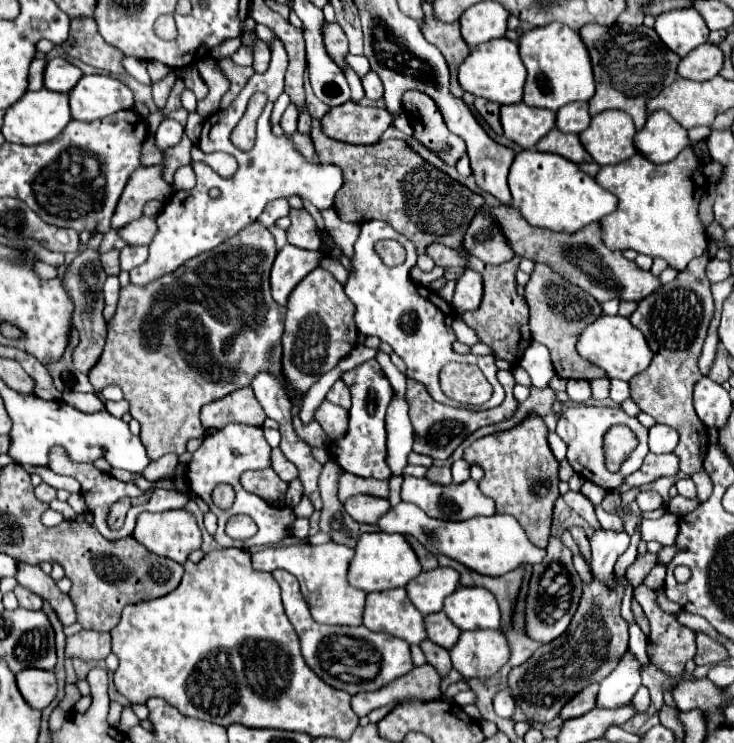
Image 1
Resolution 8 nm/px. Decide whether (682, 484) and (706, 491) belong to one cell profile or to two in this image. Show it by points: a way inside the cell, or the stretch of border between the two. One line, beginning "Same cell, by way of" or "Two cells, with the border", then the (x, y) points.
Two cells, with the border (691, 476), (692, 481), (694, 481), (697, 487), (697, 498)

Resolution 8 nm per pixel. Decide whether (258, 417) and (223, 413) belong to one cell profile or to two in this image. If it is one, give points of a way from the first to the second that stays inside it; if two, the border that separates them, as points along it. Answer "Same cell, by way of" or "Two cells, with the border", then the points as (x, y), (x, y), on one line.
Same cell, by way of (238, 411)

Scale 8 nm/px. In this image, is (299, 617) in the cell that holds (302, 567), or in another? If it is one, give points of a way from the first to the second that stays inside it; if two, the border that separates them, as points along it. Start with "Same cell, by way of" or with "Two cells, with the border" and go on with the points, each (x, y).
Two cells, with the border (272, 573), (272, 571), (283, 569), (296, 577), (299, 581), (301, 596), (304, 596), (310, 615), (317, 624), (333, 626), (360, 626), (363, 624)

